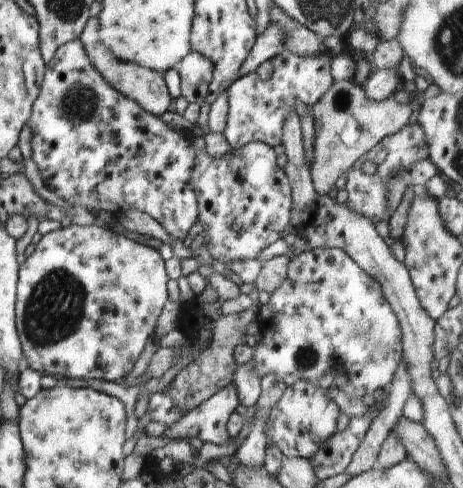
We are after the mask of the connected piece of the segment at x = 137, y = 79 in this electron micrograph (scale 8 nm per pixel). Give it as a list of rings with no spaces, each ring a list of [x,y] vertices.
[[[90,17],[79,38],[86,50],[87,56],[90,58],[91,64],[97,69],[97,72],[99,72],[115,90],[133,99],[141,108],[144,108],[153,116],[159,117],[164,112],[167,112],[172,98],[163,74],[132,62],[120,61],[113,53],[110,53],[105,48],[103,42],[101,42],[99,29],[98,17]]]

